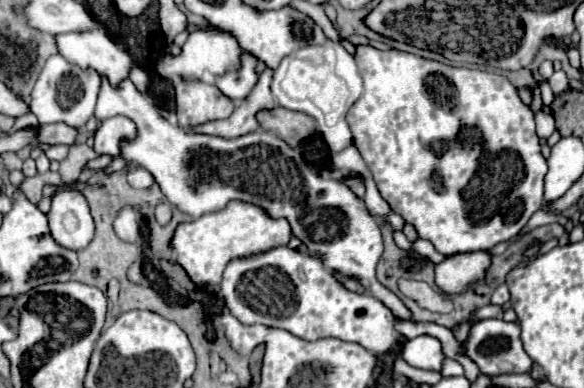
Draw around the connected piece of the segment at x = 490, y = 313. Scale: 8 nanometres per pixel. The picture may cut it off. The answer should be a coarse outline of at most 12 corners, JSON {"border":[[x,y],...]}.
{"border":[[485,305],[473,313],[475,321],[501,319],[499,305]]}

